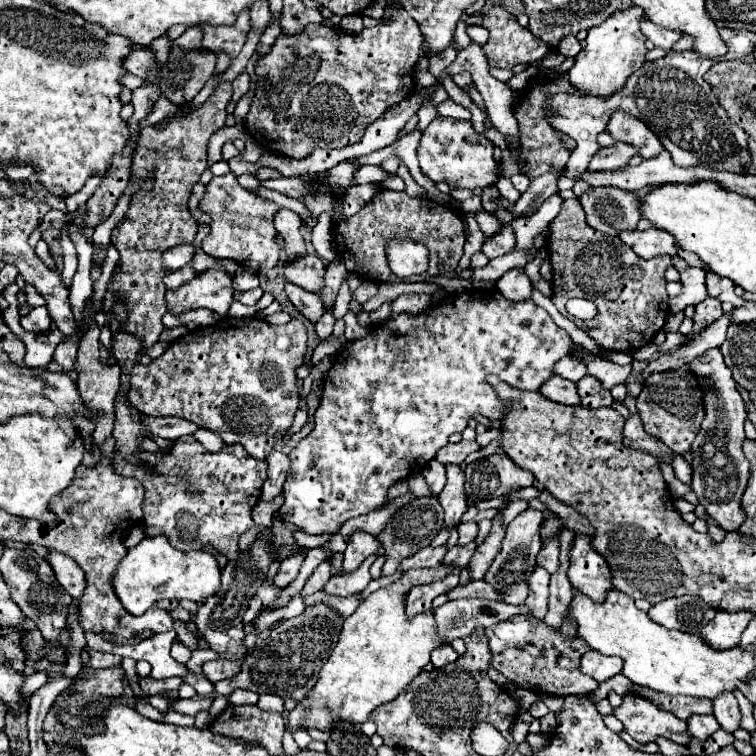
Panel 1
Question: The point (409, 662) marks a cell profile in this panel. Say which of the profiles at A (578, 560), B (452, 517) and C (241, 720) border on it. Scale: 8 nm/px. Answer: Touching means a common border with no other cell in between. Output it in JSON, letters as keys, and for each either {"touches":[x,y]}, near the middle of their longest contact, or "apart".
{"A":"apart","B":"apart","C":{"touches":[283,734]}}

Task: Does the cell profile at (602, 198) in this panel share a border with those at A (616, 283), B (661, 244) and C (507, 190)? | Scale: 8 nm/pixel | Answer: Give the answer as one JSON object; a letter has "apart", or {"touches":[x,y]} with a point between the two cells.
{"A":{"touches":[590,225]},"B":{"touches":[626,230]},"C":"apart"}

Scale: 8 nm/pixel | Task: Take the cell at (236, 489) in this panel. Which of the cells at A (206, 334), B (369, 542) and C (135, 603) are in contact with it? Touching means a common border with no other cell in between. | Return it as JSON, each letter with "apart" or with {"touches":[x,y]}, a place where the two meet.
{"A":{"touches":[246,451]},"B":"apart","C":{"touches":[171,544]}}

